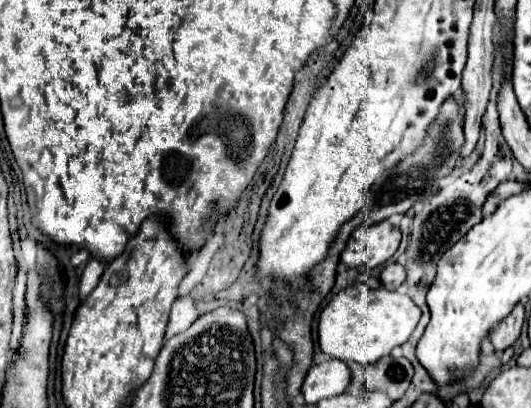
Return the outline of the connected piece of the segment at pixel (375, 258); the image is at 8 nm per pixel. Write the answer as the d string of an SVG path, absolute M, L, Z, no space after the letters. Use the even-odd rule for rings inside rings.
M387 220L369 226L357 226L345 250L341 252L341 264L345 268L367 268L373 270L385 264L399 248L401 230L391 226Z

